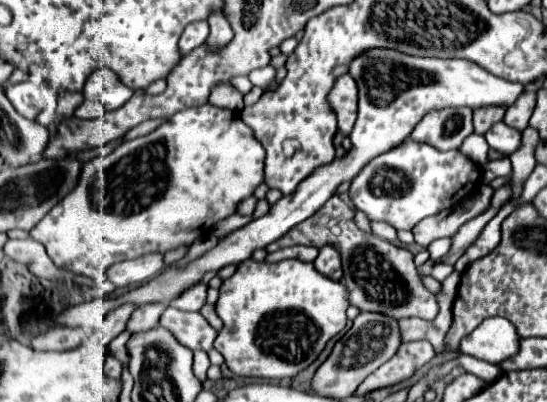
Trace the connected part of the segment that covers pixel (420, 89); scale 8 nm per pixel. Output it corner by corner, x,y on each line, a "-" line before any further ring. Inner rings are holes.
368,49
366,53
360,53
358,57
354,57
354,61
350,61
348,73
354,77
358,85
358,119
350,133
352,149
344,159
336,159
334,163
316,169
310,177
306,177
306,181
302,181
302,185
298,185
298,189
292,195
282,197
276,205
272,205
264,217
254,219
248,225
228,233
218,241
214,249
190,261
186,267
162,271
154,279
142,283
140,287
116,299
94,299
88,303
74,305
66,309
66,313
58,315
56,323
92,331
98,319
104,319
110,311
114,311
120,305
132,303
140,307
148,303
170,303
174,297
180,297
190,285
200,283
206,273
218,273
226,265
240,265
242,261
250,259
256,249
264,249
266,245
274,243
278,237
288,233
292,227
306,221
334,195
340,183
352,181
368,161
400,145
428,111
444,107
478,109
486,105
512,105
524,91
524,85
496,77
486,69
482,69
478,63
466,59
410,57
406,53
398,53
396,49

